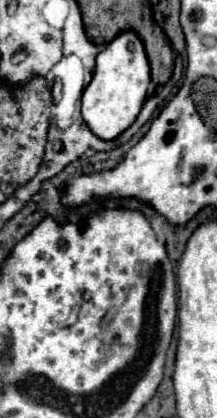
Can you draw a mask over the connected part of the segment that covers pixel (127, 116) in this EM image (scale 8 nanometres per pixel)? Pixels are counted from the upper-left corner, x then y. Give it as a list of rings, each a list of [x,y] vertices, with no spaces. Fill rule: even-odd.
[[[123,32],[113,42],[105,46],[97,54],[97,66],[93,72],[93,80],[83,92],[83,120],[89,130],[101,140],[115,140],[121,132],[125,132],[137,118],[143,102],[147,100],[149,88],[149,62],[143,50],[141,40],[135,32]]]

